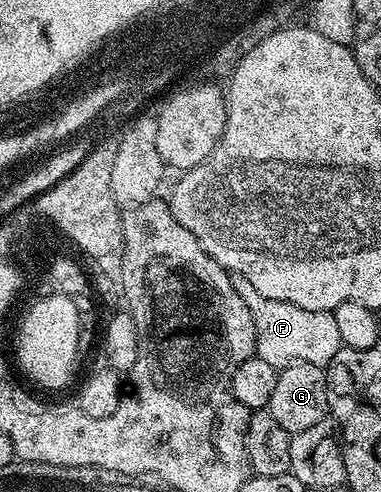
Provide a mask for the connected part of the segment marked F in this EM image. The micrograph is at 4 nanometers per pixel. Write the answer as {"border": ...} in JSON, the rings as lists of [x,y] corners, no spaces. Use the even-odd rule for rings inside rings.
{"border":[[[234,275],[233,281],[236,293],[244,297],[244,305],[252,309],[252,321],[256,325],[254,350],[257,358],[281,369],[293,363],[311,363],[325,368],[332,361],[332,357],[336,357],[338,348],[343,344],[331,312],[300,309],[300,305],[264,297],[252,286],[252,281],[248,281],[248,277],[243,275]]]}

